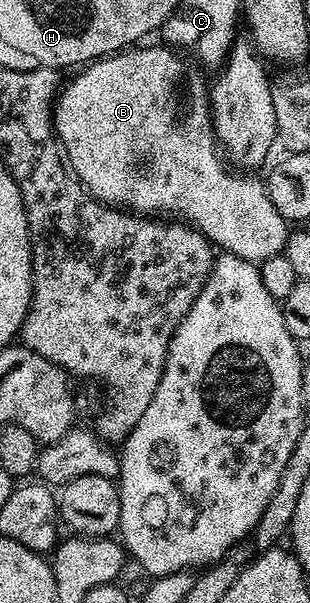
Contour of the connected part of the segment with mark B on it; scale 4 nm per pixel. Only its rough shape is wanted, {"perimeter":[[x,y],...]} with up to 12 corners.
{"perimeter":[[129,46],[52,122],[103,204],[281,255],[289,221],[218,151],[210,84]]}

